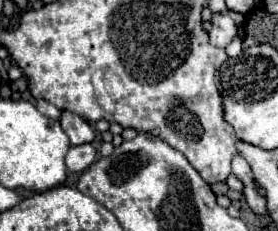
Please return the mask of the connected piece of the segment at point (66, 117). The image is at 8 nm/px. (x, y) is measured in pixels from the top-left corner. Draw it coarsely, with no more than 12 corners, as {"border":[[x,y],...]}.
{"border":[[71,111],[61,113],[61,127],[71,145],[91,143],[93,127]]}

